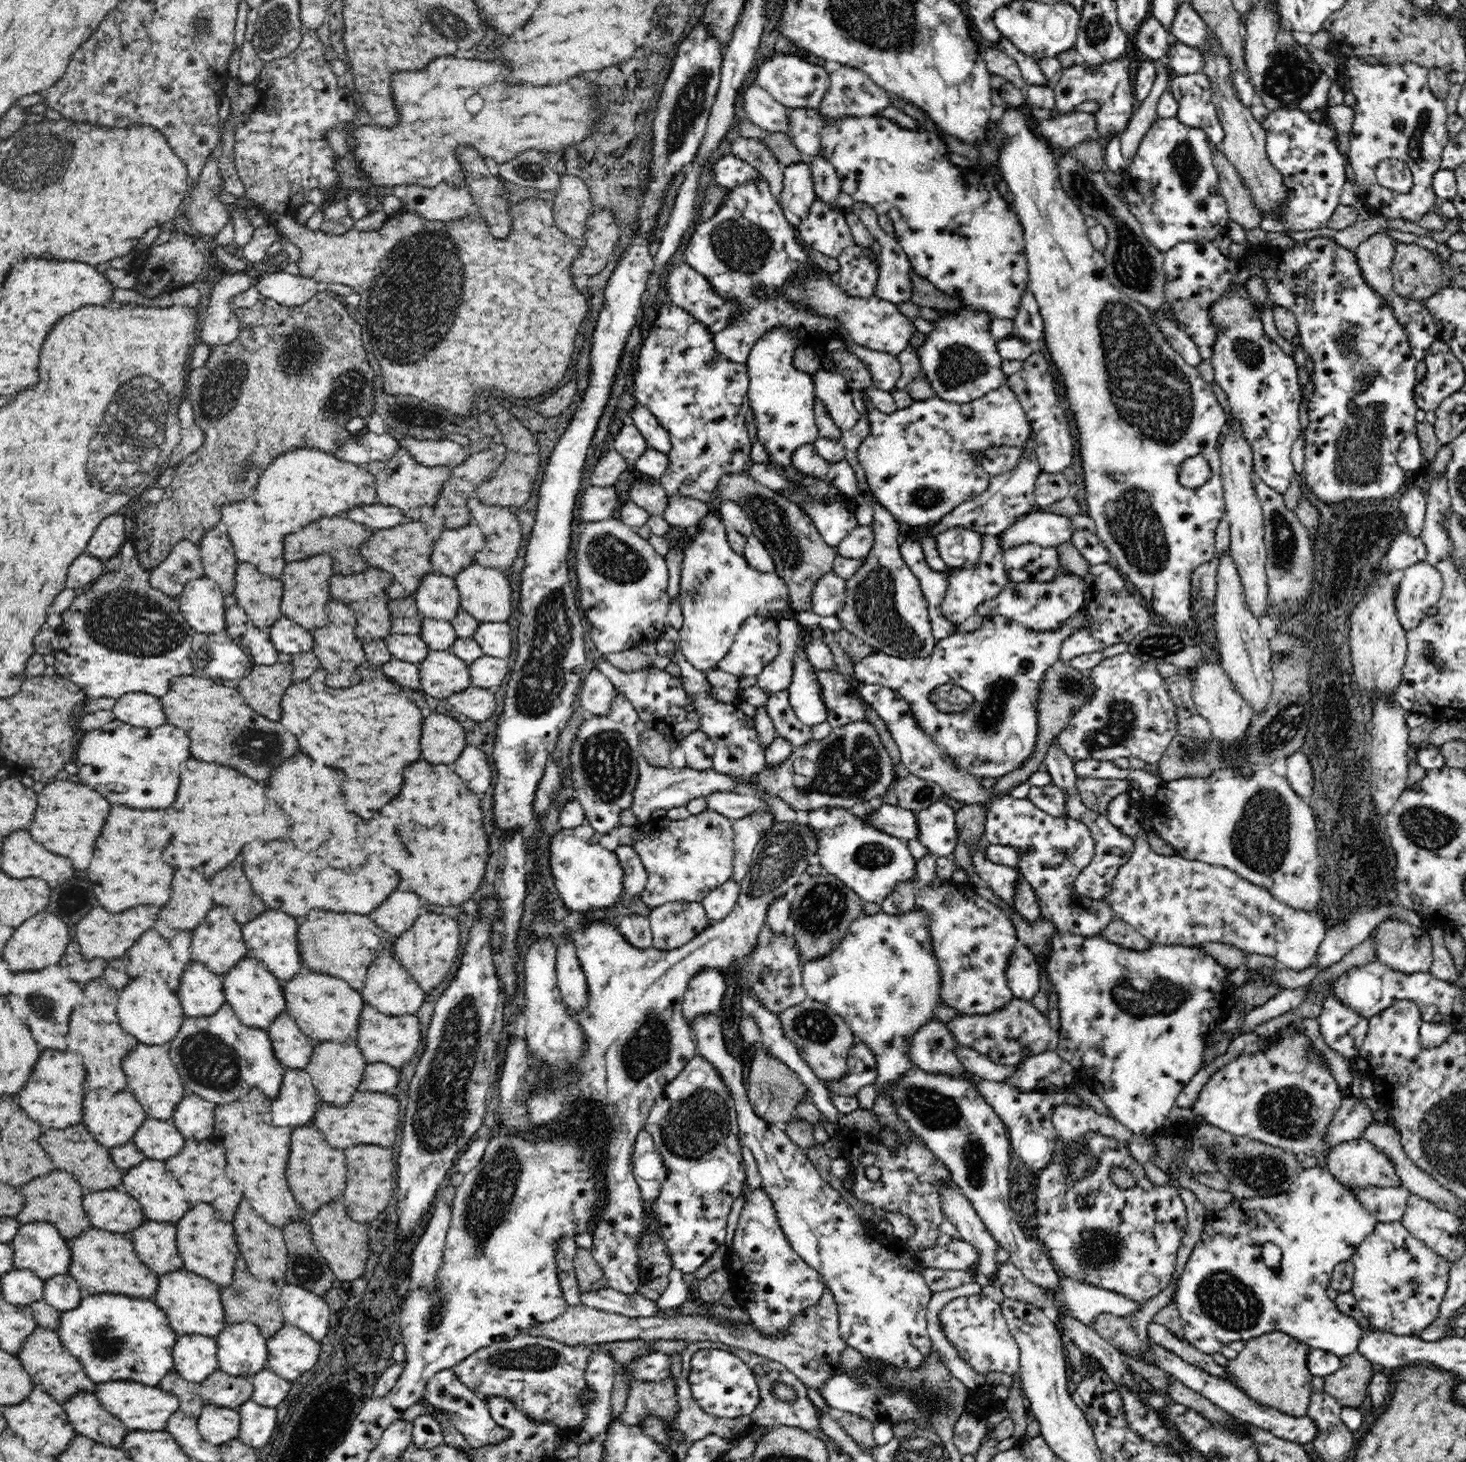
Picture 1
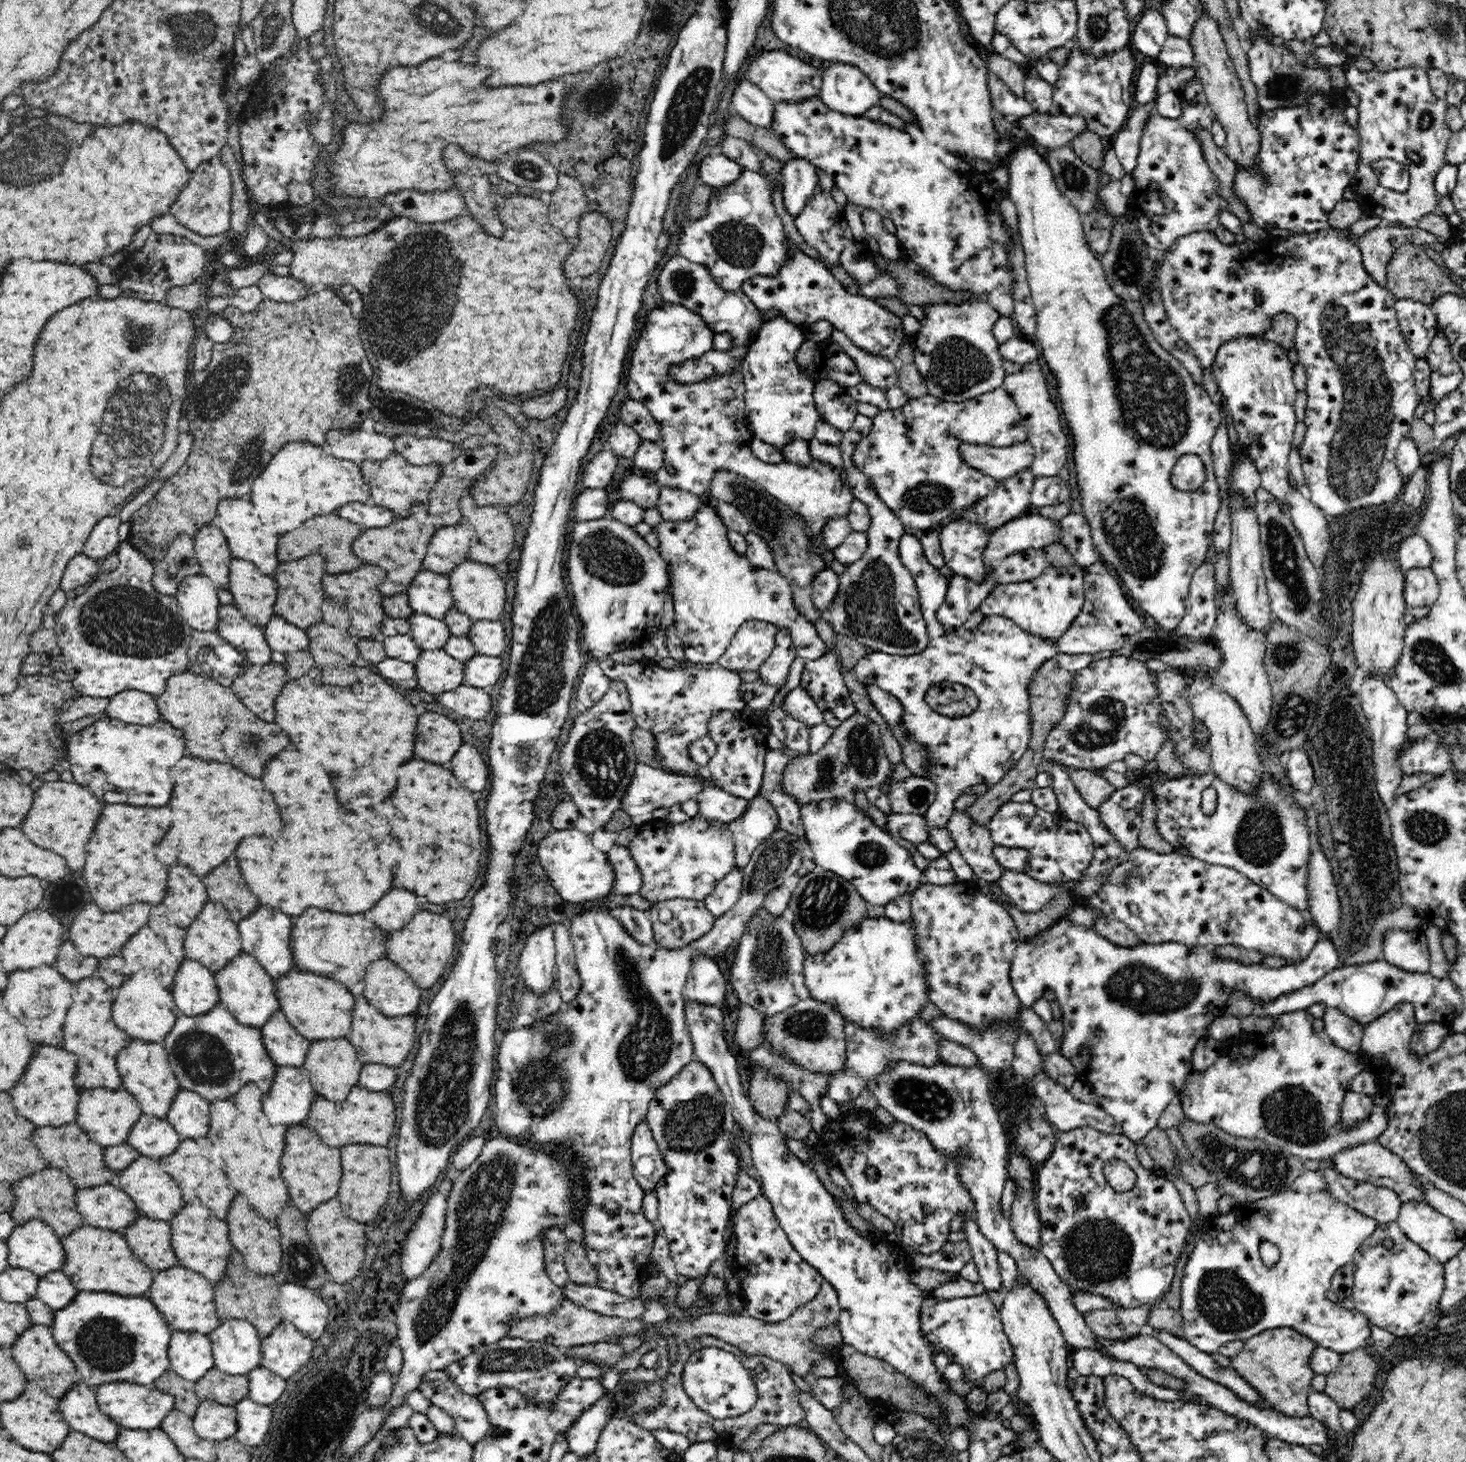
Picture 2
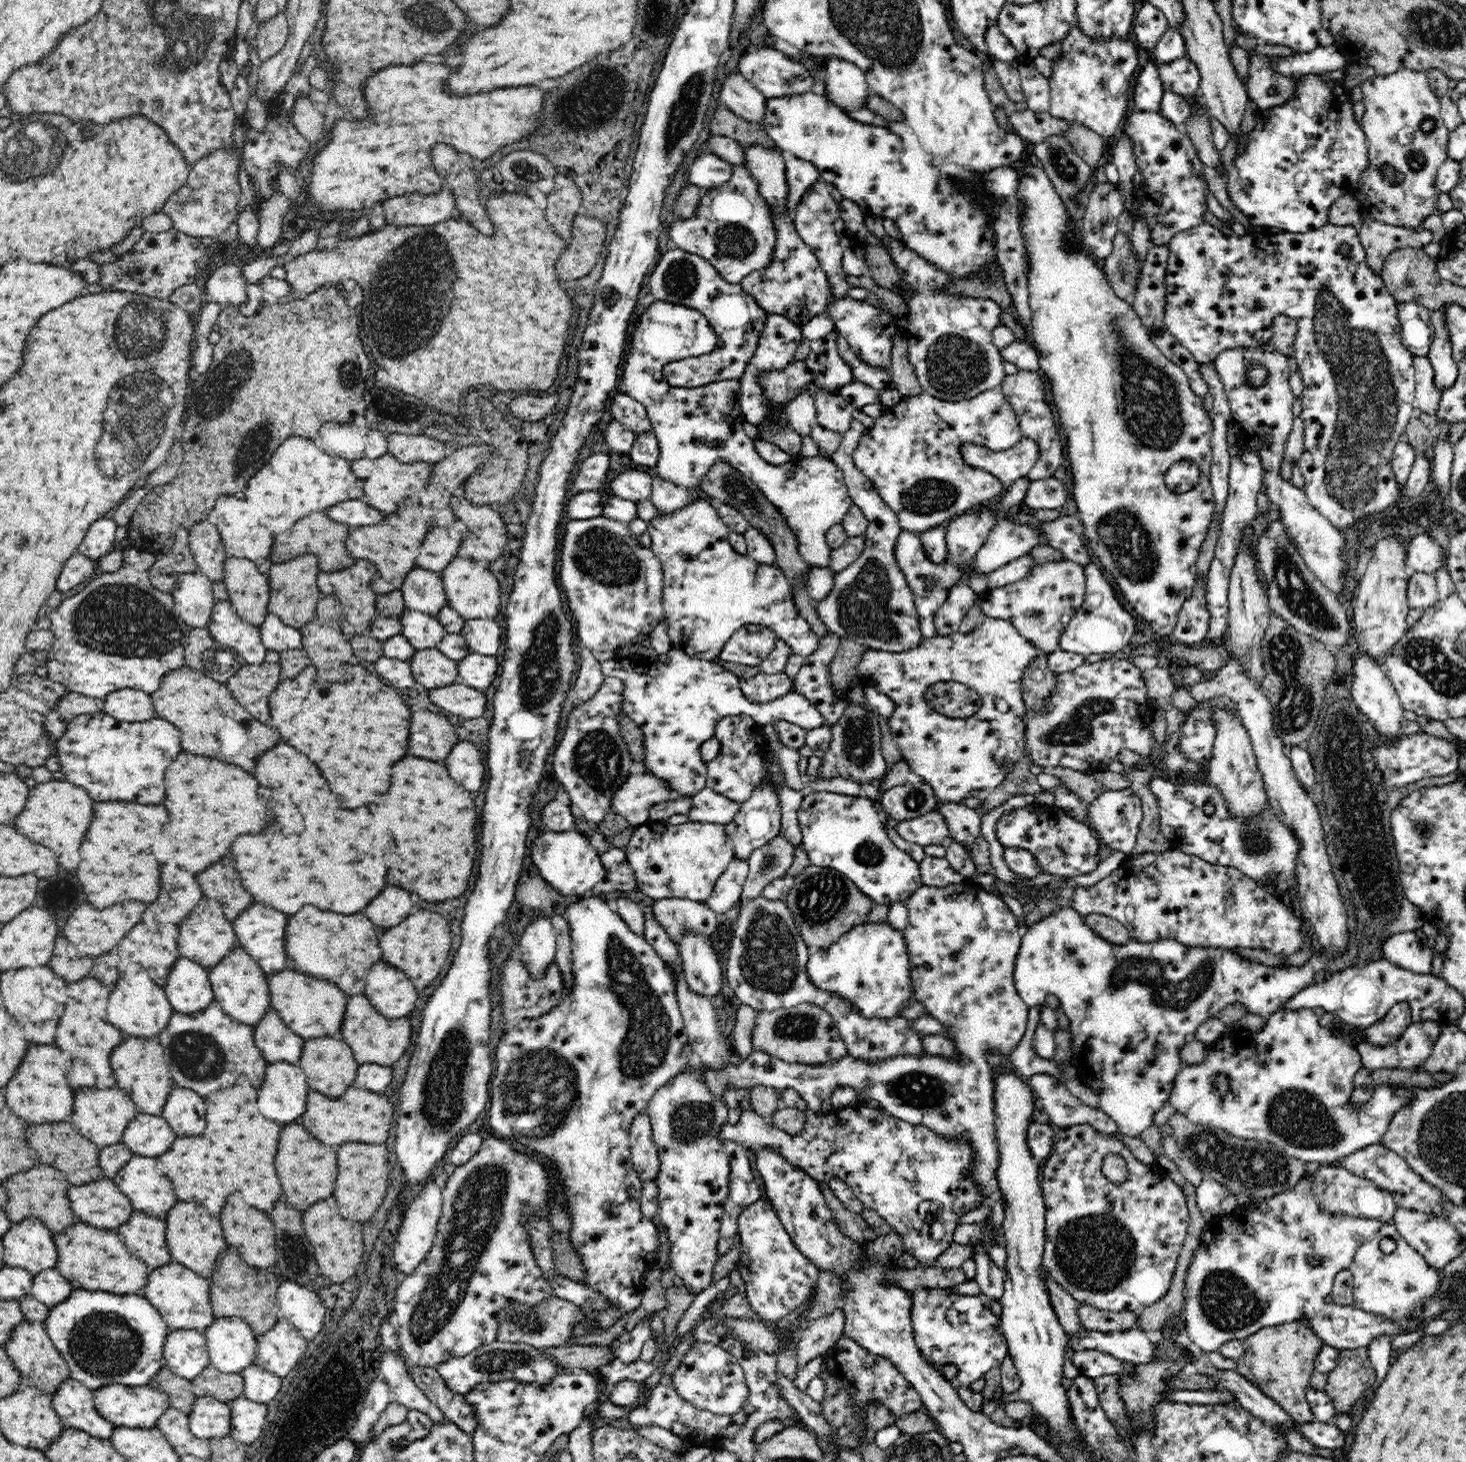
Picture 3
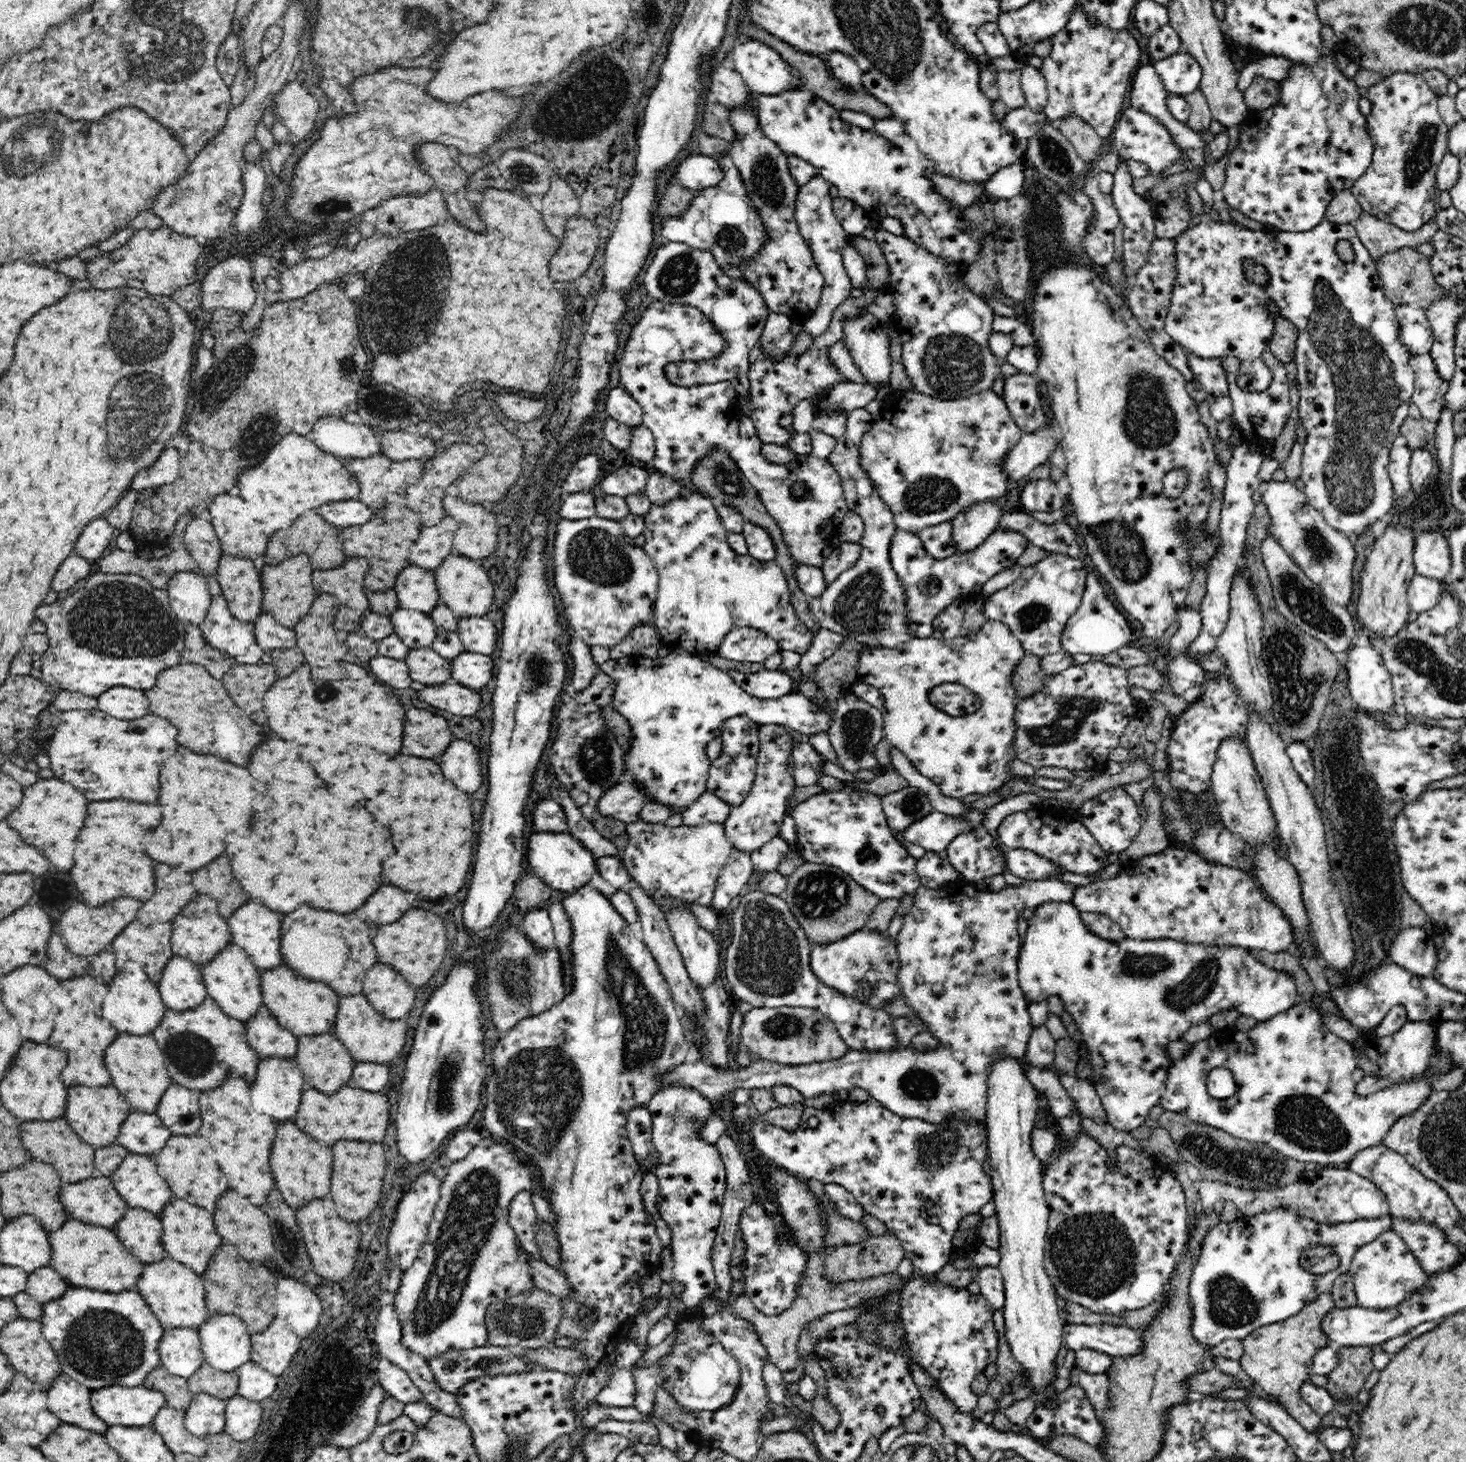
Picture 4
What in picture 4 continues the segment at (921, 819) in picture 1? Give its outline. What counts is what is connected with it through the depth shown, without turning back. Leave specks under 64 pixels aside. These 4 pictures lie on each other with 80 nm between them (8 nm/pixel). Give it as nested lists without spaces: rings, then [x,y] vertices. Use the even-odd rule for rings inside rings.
[[[988,620],[984,622],[979,631],[970,633],[968,636],[961,637],[958,635],[957,637],[949,639],[937,639],[933,636],[930,638],[913,638],[912,640],[908,639],[906,642],[899,645],[900,646],[896,648],[866,647],[866,650],[862,652],[857,665],[859,680],[870,686],[875,686],[875,688],[882,693],[883,704],[881,712],[883,714],[884,736],[890,741],[890,744],[893,744],[894,747],[897,747],[898,750],[902,751],[902,754],[906,755],[906,758],[909,758],[909,761],[913,763],[922,776],[930,778],[944,796],[961,799],[971,794],[984,795],[994,792],[1010,778],[1010,776],[1008,776],[1008,768],[1010,768],[1010,762],[1012,762],[1012,759],[1015,758],[1013,732],[1014,706],[1015,702],[1020,699],[1020,696],[1016,694],[1016,689],[1014,689],[1014,685],[1010,682],[1010,676],[1011,671],[1015,668],[1015,664],[1018,664],[1023,656],[1027,656],[1023,651],[1023,647],[1020,646],[1018,640],[1015,640],[1014,634],[1010,632],[1010,629],[1008,629],[1006,625],[998,621]],[[944,683],[958,683],[962,686],[966,686],[966,688],[969,688],[972,692],[976,692],[976,694],[980,696],[980,699],[982,699],[980,708],[972,714],[966,714],[966,716],[950,716],[941,710],[926,706],[926,703],[929,700],[929,690],[932,687]]]

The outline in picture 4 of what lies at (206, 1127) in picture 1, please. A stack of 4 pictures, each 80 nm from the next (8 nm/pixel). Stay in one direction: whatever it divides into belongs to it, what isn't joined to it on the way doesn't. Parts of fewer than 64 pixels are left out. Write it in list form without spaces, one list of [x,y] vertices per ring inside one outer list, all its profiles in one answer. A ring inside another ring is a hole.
[[[174,1082],[166,1088],[159,1099],[155,1113],[162,1119],[163,1125],[170,1128],[172,1134],[194,1134],[202,1126],[202,1114],[198,1106],[201,1092],[190,1090]]]

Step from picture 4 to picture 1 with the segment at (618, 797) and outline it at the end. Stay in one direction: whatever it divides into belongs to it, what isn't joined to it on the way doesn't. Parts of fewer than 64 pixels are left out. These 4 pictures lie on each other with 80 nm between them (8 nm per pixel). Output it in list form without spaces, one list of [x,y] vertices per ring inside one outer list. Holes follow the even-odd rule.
[[[641,754],[638,757],[638,782],[634,786],[634,798],[630,804],[632,813],[638,818],[638,824],[651,821],[654,810],[668,810],[669,808],[686,806],[690,800],[707,797],[712,792],[739,792],[735,788],[734,777],[716,772],[713,768],[709,771],[699,771],[688,766],[652,766]]]

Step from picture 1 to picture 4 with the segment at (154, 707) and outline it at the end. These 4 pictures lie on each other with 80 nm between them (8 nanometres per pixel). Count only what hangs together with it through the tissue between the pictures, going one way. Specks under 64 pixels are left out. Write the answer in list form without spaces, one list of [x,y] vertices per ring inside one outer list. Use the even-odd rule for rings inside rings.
[[[112,686],[98,696],[98,709],[114,718],[136,719],[150,713],[143,690]]]

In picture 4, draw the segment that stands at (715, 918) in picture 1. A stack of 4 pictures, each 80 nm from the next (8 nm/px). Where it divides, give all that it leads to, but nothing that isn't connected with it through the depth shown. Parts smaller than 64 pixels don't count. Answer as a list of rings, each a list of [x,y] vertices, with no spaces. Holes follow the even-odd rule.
[[[732,847],[720,870],[710,906],[718,913],[727,912],[730,902],[739,896],[738,893],[748,884],[753,872],[751,853]]]

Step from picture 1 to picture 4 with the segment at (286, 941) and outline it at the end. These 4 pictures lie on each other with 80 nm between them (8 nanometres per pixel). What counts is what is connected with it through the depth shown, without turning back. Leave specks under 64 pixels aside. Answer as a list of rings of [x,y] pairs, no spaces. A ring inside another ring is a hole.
[[[248,902],[238,907],[238,910],[234,910],[234,914],[231,914],[226,922],[230,929],[231,942],[242,948],[243,952],[250,957],[250,961],[260,970],[266,971],[283,965],[278,934],[280,920],[282,916],[278,912],[272,912],[266,906],[256,904],[256,902]]]

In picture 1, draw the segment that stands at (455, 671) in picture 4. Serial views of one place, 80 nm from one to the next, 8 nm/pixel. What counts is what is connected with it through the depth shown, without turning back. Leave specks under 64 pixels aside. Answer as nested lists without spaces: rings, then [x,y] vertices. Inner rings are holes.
[[[482,655],[469,665],[470,684],[472,687],[495,690],[511,670],[507,659]]]

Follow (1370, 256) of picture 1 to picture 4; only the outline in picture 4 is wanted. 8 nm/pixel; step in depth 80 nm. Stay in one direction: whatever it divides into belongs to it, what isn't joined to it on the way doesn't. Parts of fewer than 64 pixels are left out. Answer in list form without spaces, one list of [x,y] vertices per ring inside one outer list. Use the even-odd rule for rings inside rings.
[[[1366,212],[1358,216],[1358,220],[1352,224],[1357,230],[1358,238],[1369,250],[1373,259],[1380,260],[1380,256],[1386,253],[1400,250],[1404,247],[1416,247],[1426,244],[1436,234],[1439,225],[1436,220],[1428,220],[1418,231],[1407,233],[1398,226],[1387,223]]]

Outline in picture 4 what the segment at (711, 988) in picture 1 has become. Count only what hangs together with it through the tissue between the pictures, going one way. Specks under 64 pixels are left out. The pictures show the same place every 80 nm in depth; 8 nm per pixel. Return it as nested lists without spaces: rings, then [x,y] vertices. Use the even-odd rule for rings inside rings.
[[[673,896],[658,897],[657,901],[660,904],[662,912],[664,912],[669,930],[672,933],[672,937],[674,937],[674,942],[681,952],[689,977],[695,983],[696,988],[702,983],[707,985],[718,972],[719,966],[718,955],[720,950],[714,937],[715,933],[708,932],[703,926],[698,924],[691,910],[689,910],[690,902],[684,902]]]

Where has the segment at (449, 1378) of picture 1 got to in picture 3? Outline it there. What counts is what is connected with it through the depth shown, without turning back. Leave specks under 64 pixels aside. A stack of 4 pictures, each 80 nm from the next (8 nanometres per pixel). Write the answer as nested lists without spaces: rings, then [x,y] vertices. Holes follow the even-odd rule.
[[[412,1366],[407,1370],[417,1387],[444,1413],[446,1419],[457,1423],[466,1434],[472,1437],[476,1432],[474,1409],[466,1404],[463,1394],[448,1388],[435,1368],[429,1366]]]

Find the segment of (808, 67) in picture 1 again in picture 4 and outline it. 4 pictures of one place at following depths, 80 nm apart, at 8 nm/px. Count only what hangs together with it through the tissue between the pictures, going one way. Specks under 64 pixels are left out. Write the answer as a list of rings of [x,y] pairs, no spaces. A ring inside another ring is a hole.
[[[734,38],[729,42],[734,45],[732,66],[754,94],[780,94],[800,89],[799,73],[770,46],[754,39],[743,42],[741,38]]]

